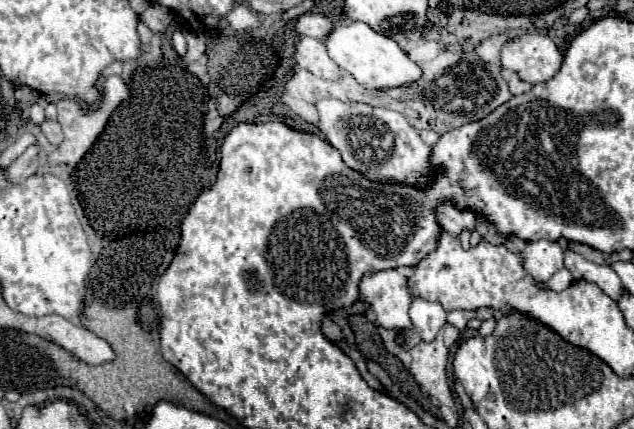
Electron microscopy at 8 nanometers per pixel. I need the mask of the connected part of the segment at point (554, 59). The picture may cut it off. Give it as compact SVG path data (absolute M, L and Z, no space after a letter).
M522 34L508 40L502 48L502 66L520 74L530 84L550 80L560 64L562 52L546 34Z

